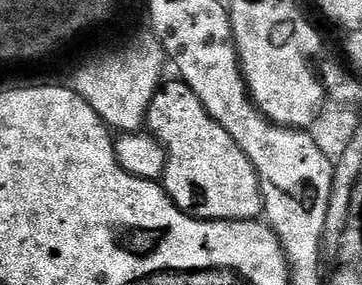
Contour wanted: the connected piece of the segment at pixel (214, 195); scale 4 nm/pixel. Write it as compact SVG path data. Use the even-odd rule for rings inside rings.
M182 80L164 81L153 96L147 113L146 129L167 151L167 163L161 177L161 185L166 190L177 209L192 218L206 218L208 222L245 222L255 220L263 214L263 193L257 172L245 156L233 136L217 124L208 114L201 100Z

